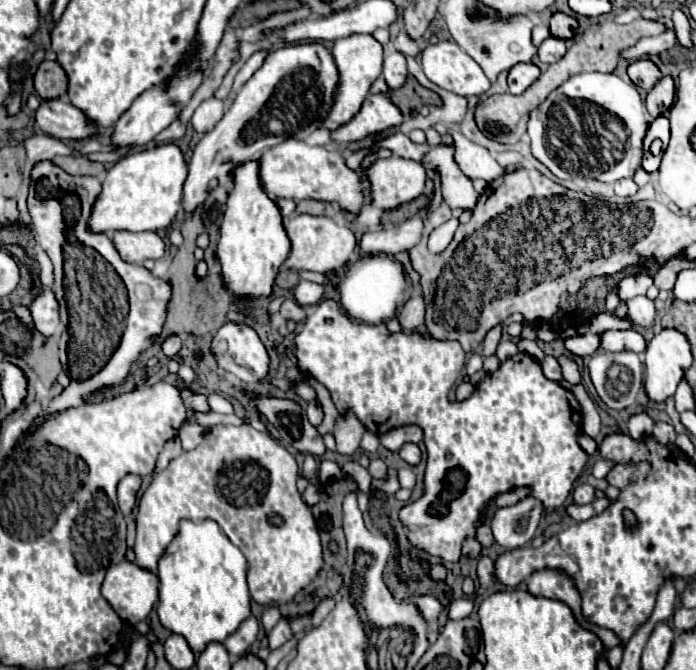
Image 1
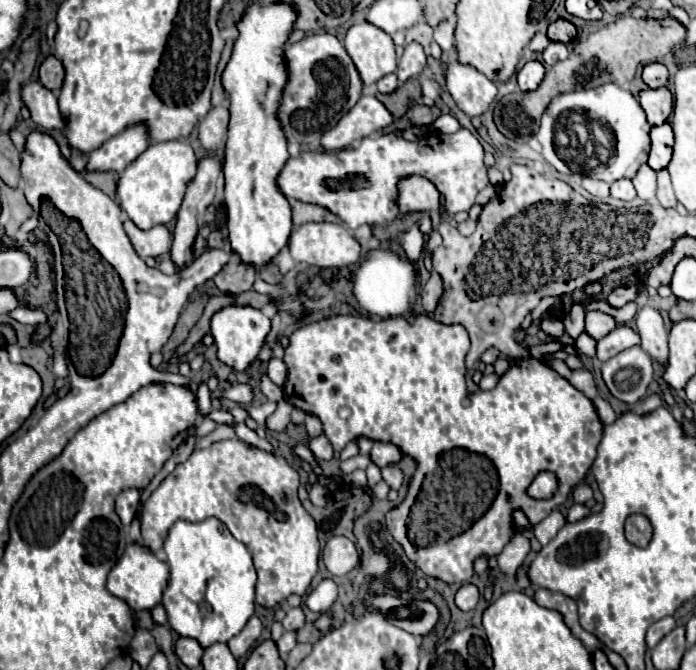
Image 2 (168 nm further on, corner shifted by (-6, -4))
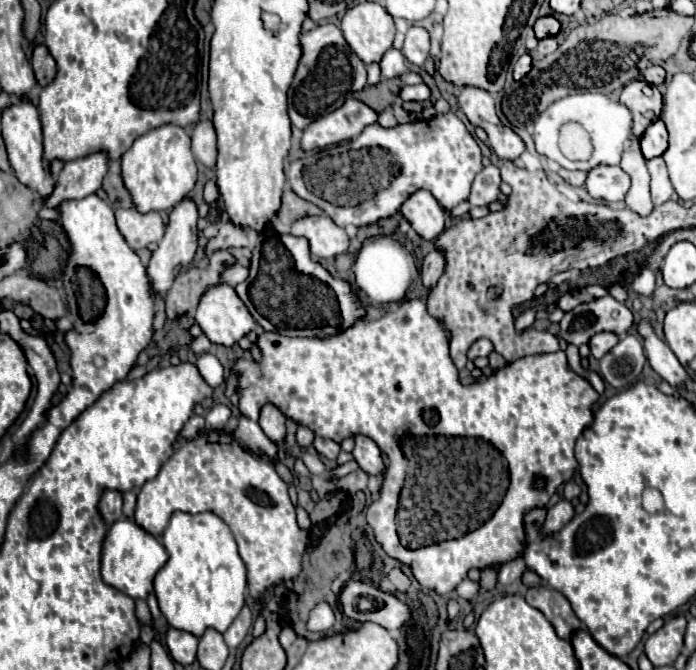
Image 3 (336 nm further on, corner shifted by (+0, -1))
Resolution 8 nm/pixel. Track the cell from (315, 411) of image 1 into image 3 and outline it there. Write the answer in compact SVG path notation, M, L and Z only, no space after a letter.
M300 425L298 431L296 431L296 441L298 441L300 447L308 447L308 445L312 445L312 441L314 441L314 433L312 433L312 429L308 429L306 425Z

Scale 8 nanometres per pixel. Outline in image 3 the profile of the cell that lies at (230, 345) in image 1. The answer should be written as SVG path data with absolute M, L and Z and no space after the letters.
M230 285L212 287L202 295L196 309L196 323L212 343L222 347L234 347L256 329L254 317Z

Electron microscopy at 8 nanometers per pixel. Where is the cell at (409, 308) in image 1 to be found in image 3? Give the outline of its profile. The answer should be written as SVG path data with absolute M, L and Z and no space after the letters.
M430 251L422 263L422 285L426 289L436 287L442 273L444 273L444 255L440 251Z

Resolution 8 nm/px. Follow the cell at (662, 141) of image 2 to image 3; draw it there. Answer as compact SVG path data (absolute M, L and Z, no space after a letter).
M656 121L652 123L644 135L640 137L640 147L642 147L642 155L644 159L654 159L654 157L660 157L666 147L668 147L668 135L666 135L666 127L662 121Z

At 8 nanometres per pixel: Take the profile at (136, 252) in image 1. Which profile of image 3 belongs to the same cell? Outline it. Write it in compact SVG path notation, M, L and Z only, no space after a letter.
M116 209L116 225L134 251L148 247L150 243L158 243L164 235L164 221L160 213L154 211L138 215L134 209Z

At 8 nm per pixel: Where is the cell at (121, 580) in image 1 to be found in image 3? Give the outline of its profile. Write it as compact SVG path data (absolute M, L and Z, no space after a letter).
M122 519L106 533L106 543L102 549L102 579L106 585L130 595L132 599L146 599L152 591L154 575L164 567L166 559L166 549L156 537L142 531L134 521Z

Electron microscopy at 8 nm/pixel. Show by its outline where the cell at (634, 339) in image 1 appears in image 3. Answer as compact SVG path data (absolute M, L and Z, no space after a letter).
M602 331L598 335L594 335L594 339L590 339L590 353L596 357L596 359L602 359L616 343L618 343L618 335L610 333L610 331Z

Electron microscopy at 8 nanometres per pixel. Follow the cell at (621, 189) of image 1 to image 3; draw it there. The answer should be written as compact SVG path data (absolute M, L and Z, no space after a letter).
M596 167L588 173L586 189L604 201L622 201L630 189L630 177L620 167Z

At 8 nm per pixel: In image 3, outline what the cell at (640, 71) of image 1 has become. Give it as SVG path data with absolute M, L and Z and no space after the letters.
M652 65L652 67L648 67L648 69L644 71L644 79L646 79L650 85L662 85L665 81L665 77L665 70L662 67L656 67L656 65Z

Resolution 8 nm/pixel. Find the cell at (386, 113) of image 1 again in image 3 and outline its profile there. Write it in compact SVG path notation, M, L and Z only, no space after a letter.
M346 99L346 103L326 115L326 119L318 119L318 123L310 123L302 133L302 149L322 149L328 145L336 145L340 141L350 141L360 135L364 127L378 121L378 113L370 109L366 103L358 99Z

